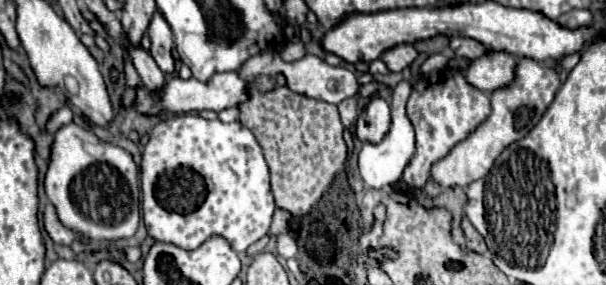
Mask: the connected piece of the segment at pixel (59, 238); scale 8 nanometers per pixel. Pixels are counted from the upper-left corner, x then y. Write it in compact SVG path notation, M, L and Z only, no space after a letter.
M46 204L46 208L44 208L44 228L46 228L46 232L54 244L70 246L70 242L76 238L76 232L70 232L66 226L60 224L52 204Z

